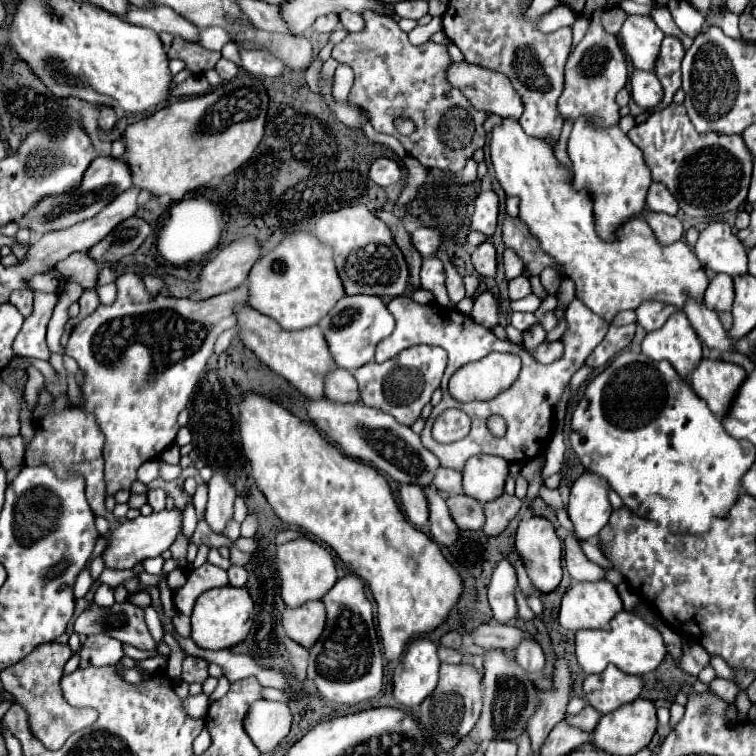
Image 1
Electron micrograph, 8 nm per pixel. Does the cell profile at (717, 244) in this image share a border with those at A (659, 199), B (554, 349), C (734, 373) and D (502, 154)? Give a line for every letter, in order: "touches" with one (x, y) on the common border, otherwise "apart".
A: apart
B: apart
C: apart
D: touches (697, 258)

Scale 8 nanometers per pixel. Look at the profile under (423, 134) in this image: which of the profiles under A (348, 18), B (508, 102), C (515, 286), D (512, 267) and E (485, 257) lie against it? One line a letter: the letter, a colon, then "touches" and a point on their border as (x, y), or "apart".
A: touches (364, 25)
B: touches (461, 91)
C: apart
D: apart
E: apart

